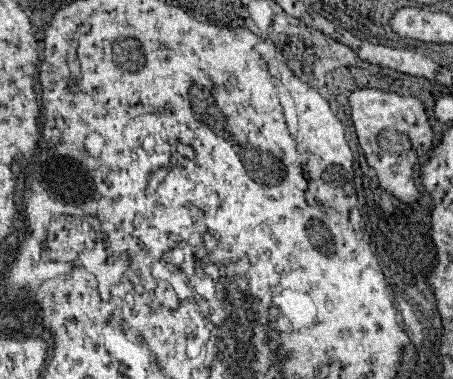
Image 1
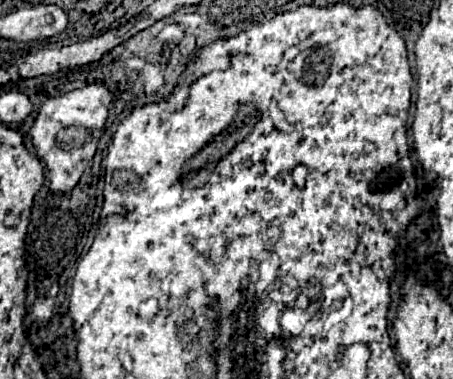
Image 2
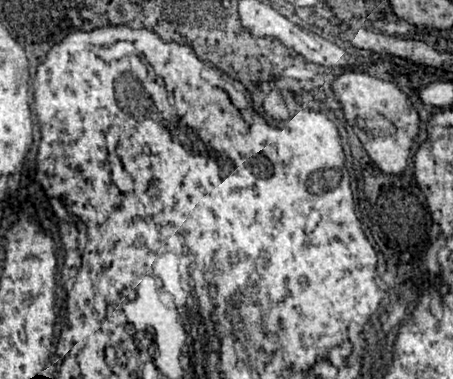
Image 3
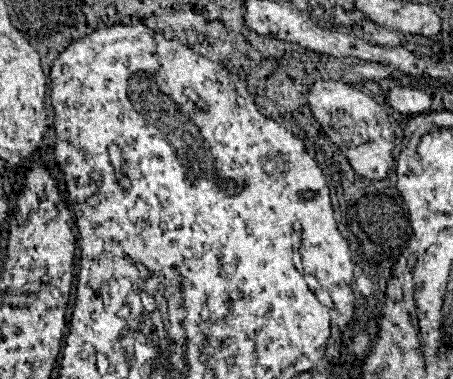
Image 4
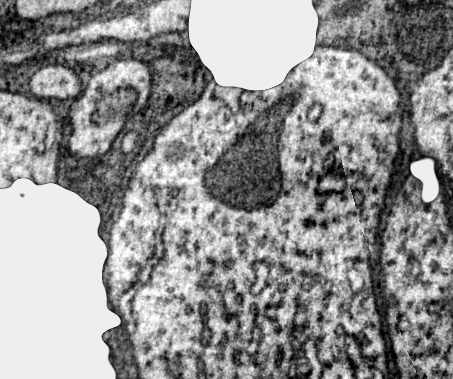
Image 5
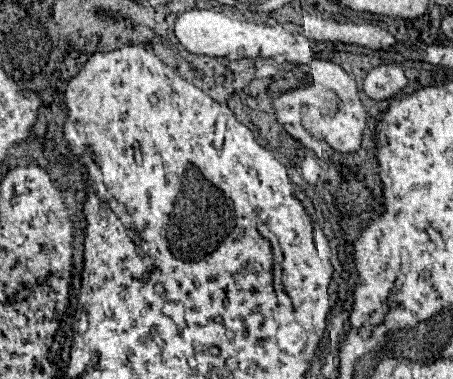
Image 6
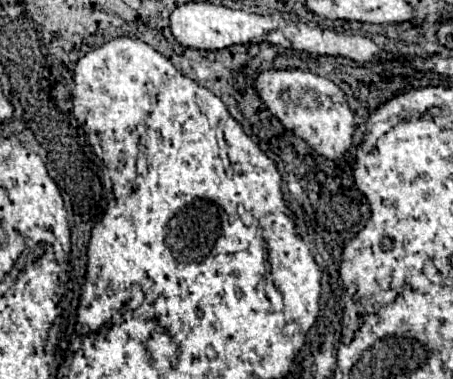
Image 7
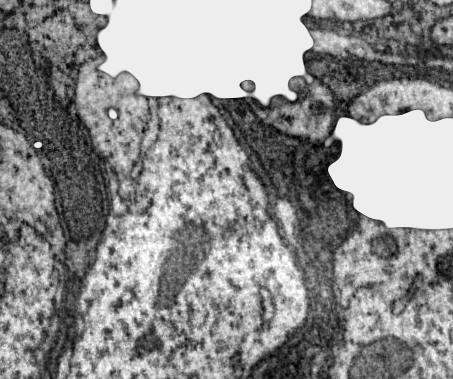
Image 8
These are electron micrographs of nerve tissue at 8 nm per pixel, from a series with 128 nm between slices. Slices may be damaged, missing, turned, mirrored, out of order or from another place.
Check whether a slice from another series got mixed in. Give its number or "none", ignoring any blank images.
none

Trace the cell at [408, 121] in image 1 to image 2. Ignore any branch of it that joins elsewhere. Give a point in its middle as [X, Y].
[65, 135]

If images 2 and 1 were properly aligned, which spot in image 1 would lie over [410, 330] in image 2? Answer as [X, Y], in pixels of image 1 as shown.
[42, 330]

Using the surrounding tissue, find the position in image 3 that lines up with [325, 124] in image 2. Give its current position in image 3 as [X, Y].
[117, 134]

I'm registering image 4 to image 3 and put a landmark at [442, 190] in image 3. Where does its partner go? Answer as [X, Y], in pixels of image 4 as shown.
[432, 200]

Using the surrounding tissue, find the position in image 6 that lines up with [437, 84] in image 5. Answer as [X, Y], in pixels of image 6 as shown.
[19, 82]

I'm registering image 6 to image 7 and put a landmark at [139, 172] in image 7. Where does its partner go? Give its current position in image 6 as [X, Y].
[139, 185]

